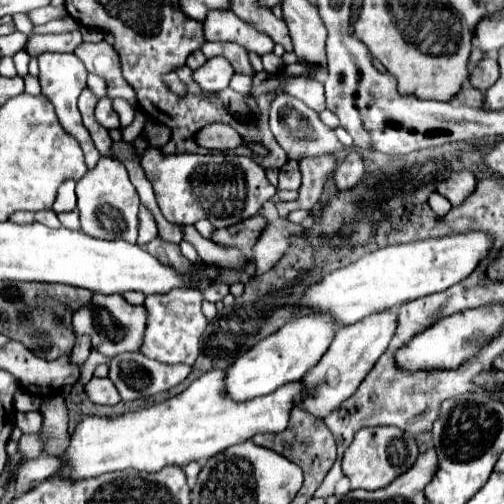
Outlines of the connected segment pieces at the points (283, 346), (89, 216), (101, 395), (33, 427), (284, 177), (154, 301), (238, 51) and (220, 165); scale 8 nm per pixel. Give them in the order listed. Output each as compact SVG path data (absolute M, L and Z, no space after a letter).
M308 312L286 322L276 334L260 340L254 348L244 352L226 370L226 392L232 400L250 400L274 392L276 388L298 382L312 366L320 362L334 338L332 316L322 312Z
M102 158L94 170L86 172L76 182L76 196L78 196L80 224L88 236L96 236L102 240L126 240L132 244L136 242L140 198L120 160Z
M92 378L86 386L84 386L84 392L86 396L94 402L94 404L108 404L108 406L114 406L120 402L120 396L118 396L118 390L116 386L112 384L110 378Z
M18 412L14 424L22 430L22 434L36 434L40 432L42 416L40 412Z
M290 160L284 168L280 168L280 184L278 190L298 190L300 188L300 170L298 162Z
M176 288L164 296L148 296L144 302L148 324L138 352L164 364L194 366L200 354L200 336L208 326L200 306L202 306L202 292L194 288Z
M204 42L200 50L204 52L206 58L214 58L214 56L228 58L228 62L232 64L236 74L248 74L248 76L256 74L254 68L248 62L246 50L242 46L238 46L238 44L230 44L230 42L216 42L216 44L214 42Z
M154 150L152 170L144 170L144 174L148 180L152 176L162 216L172 224L184 226L204 218L210 220L214 228L228 228L252 218L262 204L276 194L264 168L252 158L236 154L162 154Z

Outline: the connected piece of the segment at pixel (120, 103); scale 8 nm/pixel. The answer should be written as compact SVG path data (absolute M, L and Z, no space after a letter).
M114 98L112 102L114 102L112 106L116 108L116 114L120 116L120 126L126 127L131 124L132 120L134 120L134 112L136 110L126 100L122 100L122 98Z

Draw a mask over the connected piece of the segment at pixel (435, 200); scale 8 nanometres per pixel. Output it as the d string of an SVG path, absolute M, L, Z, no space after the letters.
M432 192L432 194L430 194L428 204L430 204L430 208L432 208L440 218L442 218L442 216L446 216L446 212L452 208L452 204L450 204L444 196L440 196L438 192Z

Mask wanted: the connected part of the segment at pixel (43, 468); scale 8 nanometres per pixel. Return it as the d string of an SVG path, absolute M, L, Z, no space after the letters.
M38 456L32 460L22 460L18 466L18 474L16 474L16 494L28 490L34 482L42 482L44 478L50 478L52 474L58 474L64 466L62 458L54 458L54 456Z

